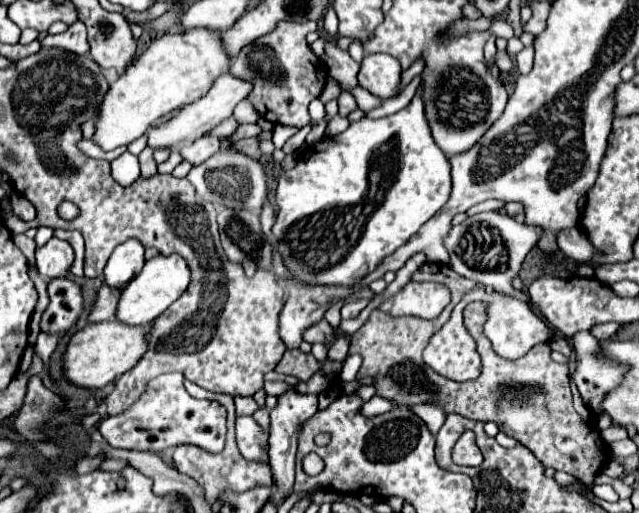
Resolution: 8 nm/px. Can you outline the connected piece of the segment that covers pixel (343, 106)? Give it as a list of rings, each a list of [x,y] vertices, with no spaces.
[[[340,93],[340,97],[338,97],[338,113],[342,115],[342,117],[346,117],[350,111],[354,111],[356,109],[356,101],[354,101],[354,97],[350,95],[350,93]]]

